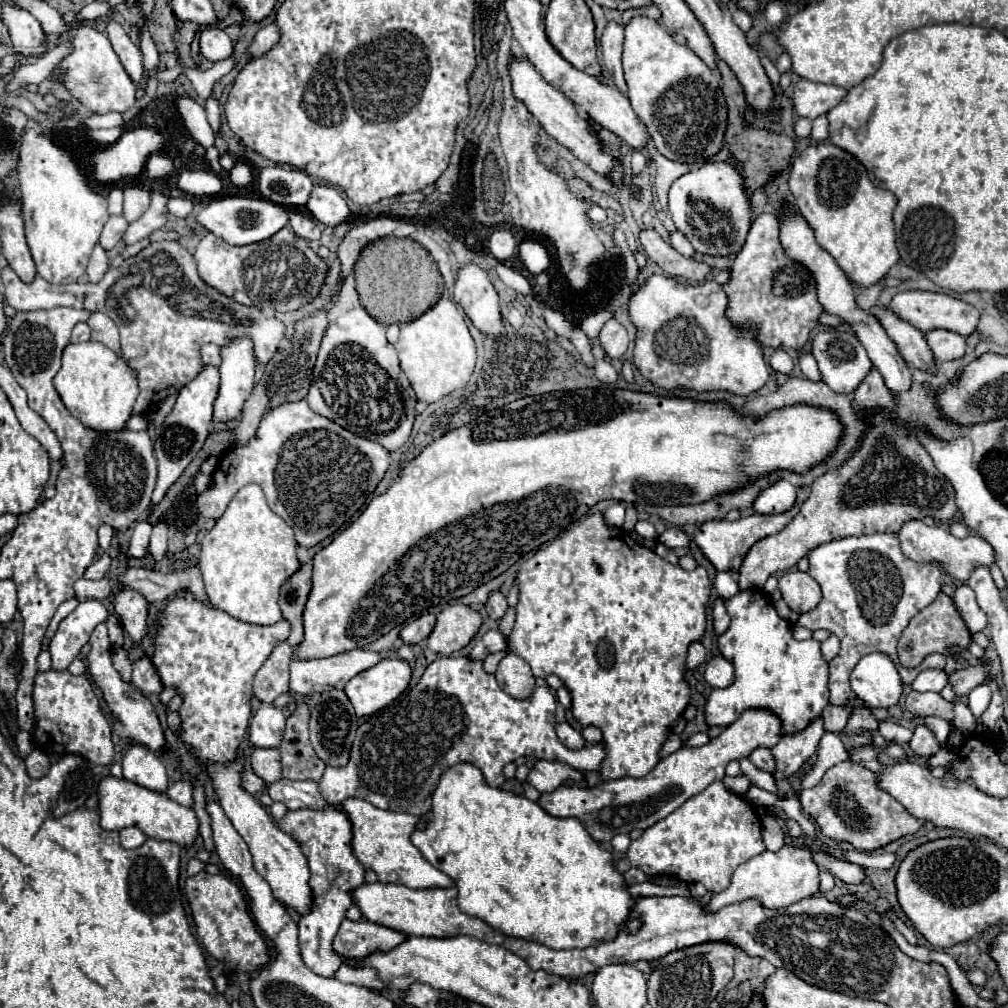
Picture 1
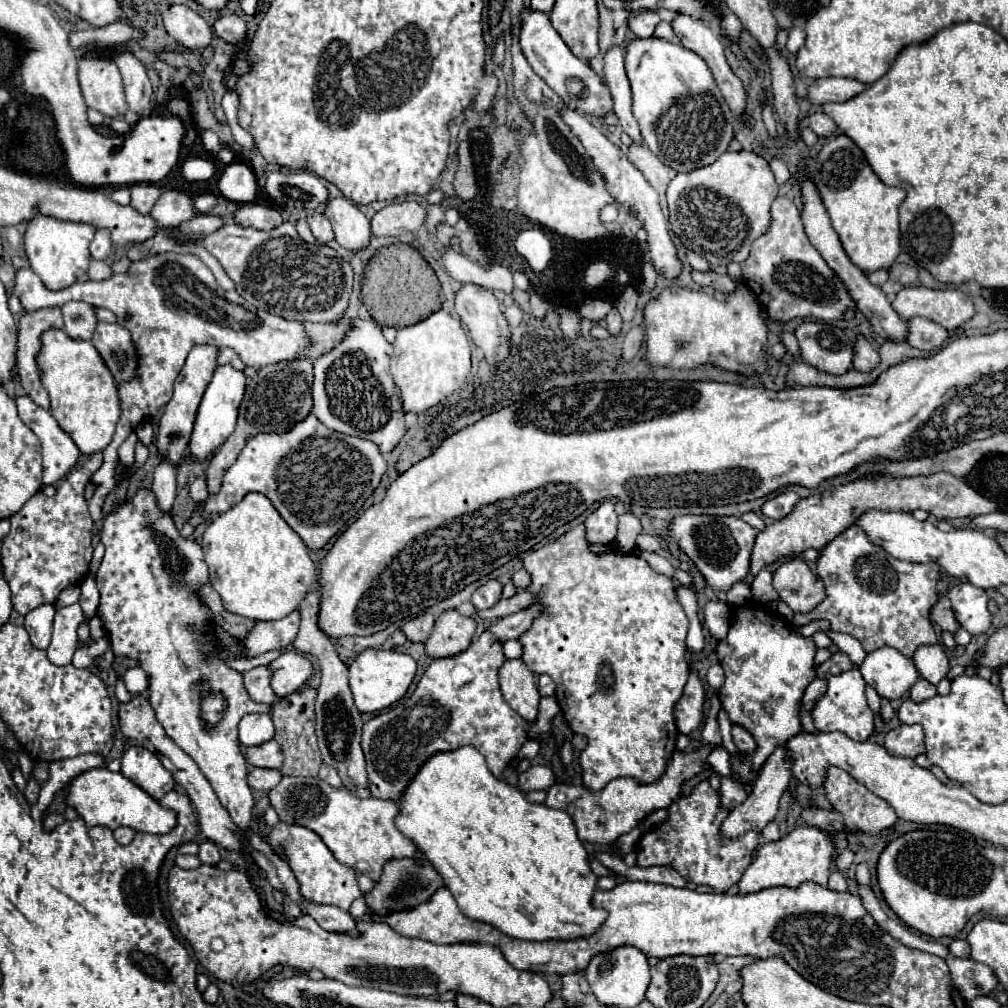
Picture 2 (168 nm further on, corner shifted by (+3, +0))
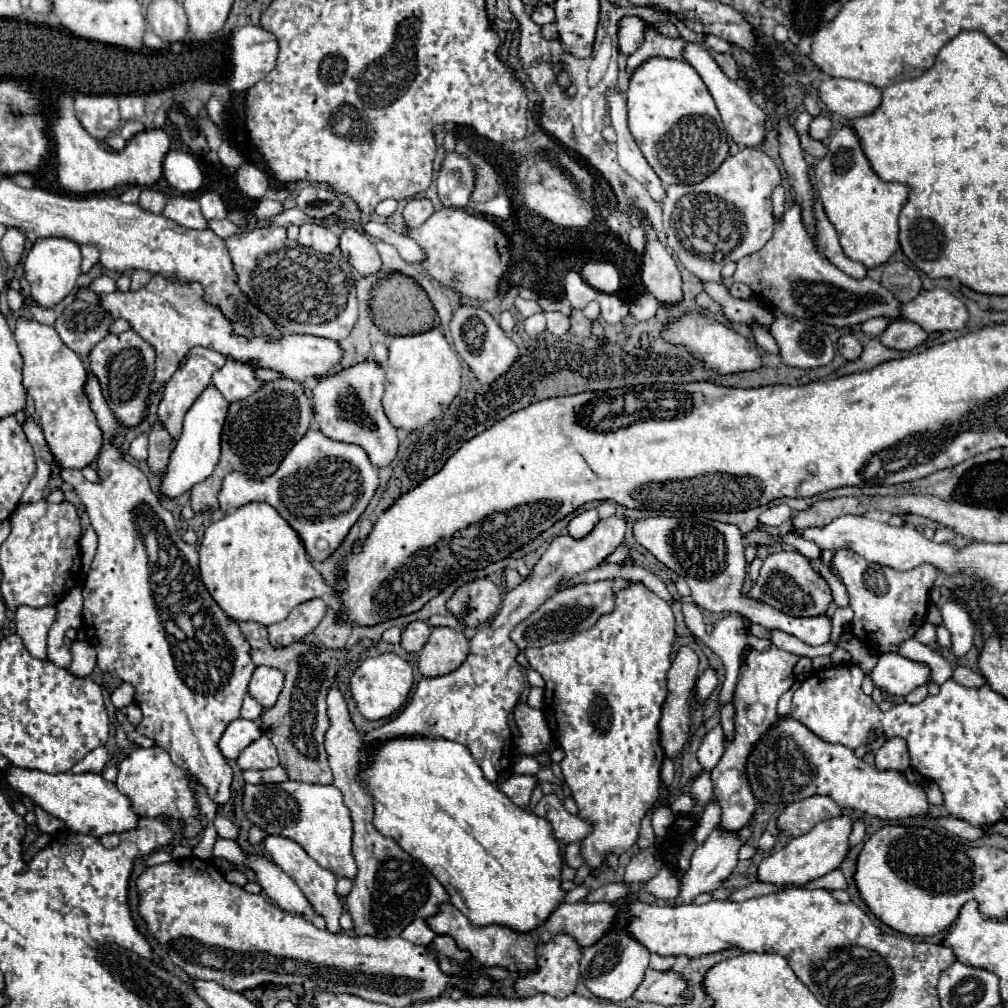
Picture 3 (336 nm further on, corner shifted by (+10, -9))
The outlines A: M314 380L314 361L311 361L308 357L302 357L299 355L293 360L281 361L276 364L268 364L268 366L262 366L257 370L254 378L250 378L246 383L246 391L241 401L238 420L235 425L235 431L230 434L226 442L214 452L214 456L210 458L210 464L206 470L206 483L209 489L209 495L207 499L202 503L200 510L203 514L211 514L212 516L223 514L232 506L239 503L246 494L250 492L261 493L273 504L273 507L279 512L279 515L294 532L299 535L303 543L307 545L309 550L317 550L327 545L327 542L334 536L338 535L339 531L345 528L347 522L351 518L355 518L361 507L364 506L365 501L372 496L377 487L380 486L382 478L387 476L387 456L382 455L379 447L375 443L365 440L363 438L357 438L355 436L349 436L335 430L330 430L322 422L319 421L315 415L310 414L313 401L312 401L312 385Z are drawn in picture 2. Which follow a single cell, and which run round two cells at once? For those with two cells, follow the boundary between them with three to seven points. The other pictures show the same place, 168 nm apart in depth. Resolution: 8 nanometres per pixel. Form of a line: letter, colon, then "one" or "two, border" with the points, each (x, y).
A: two, border (310, 414), (284, 431), (261, 431), (253, 435), (224, 472), (217, 491), (210, 495)

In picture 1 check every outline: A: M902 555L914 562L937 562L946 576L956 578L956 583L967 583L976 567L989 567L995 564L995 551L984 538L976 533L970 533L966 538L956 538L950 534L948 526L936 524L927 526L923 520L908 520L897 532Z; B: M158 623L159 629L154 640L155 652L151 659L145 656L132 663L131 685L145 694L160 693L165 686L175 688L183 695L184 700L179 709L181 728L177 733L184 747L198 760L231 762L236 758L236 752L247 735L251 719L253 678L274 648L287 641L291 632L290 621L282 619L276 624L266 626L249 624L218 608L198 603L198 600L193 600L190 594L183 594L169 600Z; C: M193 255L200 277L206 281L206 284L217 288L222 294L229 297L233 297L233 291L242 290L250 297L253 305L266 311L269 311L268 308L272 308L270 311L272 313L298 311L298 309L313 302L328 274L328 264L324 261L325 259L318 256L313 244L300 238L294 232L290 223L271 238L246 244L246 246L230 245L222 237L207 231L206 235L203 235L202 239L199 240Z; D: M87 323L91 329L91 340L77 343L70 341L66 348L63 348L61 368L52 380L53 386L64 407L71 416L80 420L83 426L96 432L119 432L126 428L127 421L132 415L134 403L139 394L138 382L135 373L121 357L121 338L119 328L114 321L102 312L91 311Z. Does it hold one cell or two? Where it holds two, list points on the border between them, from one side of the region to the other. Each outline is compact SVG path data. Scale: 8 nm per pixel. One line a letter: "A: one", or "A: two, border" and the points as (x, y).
A: one
B: two, border (151, 658), (153, 666), (164, 686)
C: one
D: two, border (91, 340), (103, 343), (120, 356)

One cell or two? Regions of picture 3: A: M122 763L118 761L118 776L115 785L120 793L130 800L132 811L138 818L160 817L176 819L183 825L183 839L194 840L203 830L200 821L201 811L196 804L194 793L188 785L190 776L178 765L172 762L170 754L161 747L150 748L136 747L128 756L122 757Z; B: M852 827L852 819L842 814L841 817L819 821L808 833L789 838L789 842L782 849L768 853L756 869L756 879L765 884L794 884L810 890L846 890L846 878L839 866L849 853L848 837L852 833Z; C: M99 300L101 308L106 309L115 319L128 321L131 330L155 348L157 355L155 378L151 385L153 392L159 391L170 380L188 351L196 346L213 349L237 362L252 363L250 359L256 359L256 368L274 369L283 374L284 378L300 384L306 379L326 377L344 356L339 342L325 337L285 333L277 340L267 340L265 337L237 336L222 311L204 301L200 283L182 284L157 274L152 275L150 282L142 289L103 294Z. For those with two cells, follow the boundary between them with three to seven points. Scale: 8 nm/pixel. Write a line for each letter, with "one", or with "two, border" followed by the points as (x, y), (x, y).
A: one
B: two, border (838, 869), (834, 868), (826, 874), (818, 876), (802, 885)
C: one

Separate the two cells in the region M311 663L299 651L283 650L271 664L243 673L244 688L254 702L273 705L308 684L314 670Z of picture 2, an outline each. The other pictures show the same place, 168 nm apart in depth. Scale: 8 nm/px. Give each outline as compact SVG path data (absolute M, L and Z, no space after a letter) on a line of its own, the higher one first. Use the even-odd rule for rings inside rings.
M283 650L282 654L269 664L272 671L271 687L279 698L299 692L313 676L311 660L299 651Z
M269 665L253 668L243 673L242 677L244 688L251 700L272 705L278 701L279 697L271 687L272 671Z

